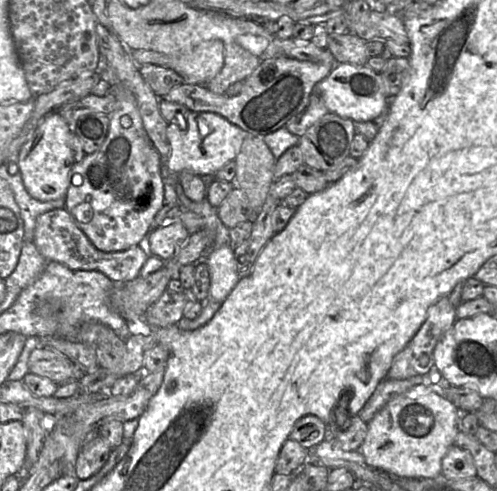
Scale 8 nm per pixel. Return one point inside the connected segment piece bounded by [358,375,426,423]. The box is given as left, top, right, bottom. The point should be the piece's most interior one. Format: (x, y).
(388, 388)

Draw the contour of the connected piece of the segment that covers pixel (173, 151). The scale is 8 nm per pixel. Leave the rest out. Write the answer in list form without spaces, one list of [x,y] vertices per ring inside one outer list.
[[[188,111],[185,119],[167,126],[170,155],[165,167],[173,173],[189,171],[201,177],[213,177],[227,162],[235,160],[247,135],[251,134],[217,113]]]

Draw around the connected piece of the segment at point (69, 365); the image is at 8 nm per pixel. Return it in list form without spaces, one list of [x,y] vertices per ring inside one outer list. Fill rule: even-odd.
[[[50,348],[34,349],[28,360],[29,372],[52,380],[58,386],[79,381],[85,374],[62,353]]]

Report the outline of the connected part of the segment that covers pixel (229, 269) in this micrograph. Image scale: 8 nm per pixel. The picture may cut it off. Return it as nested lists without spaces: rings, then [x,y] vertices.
[[[231,245],[213,250],[206,257],[210,274],[208,300],[223,303],[239,281]]]

